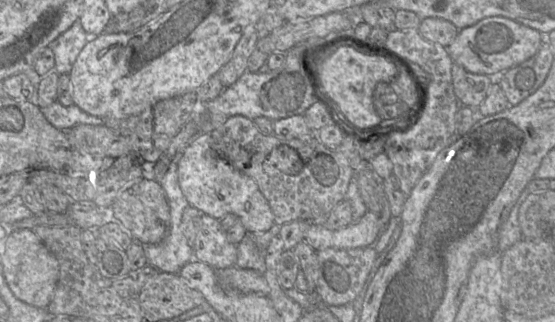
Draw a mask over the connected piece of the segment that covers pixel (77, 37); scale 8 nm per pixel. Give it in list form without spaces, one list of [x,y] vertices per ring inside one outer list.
[[[76,20],[73,25],[49,45],[55,59],[54,71],[68,75],[79,53],[90,37]]]

